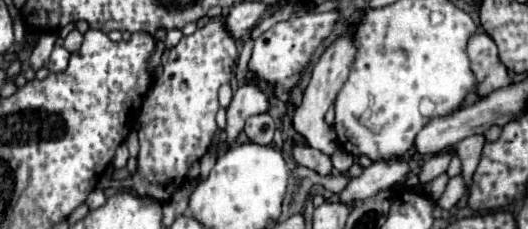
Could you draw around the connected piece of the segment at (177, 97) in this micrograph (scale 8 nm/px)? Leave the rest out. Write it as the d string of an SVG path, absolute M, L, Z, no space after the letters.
M225 16L209 18L209 22L203 28L197 28L191 36L183 36L177 46L163 52L161 68L155 78L155 84L141 106L141 116L139 116L141 150L139 150L137 172L129 180L119 182L121 188L127 188L139 196L151 196L163 204L171 200L171 194L183 184L193 162L199 160L213 142L213 136L217 132L215 114L219 110L217 90L221 88L221 84L227 84L231 80L233 76L231 64L235 66L235 60L237 60L237 44L235 38L225 30Z

